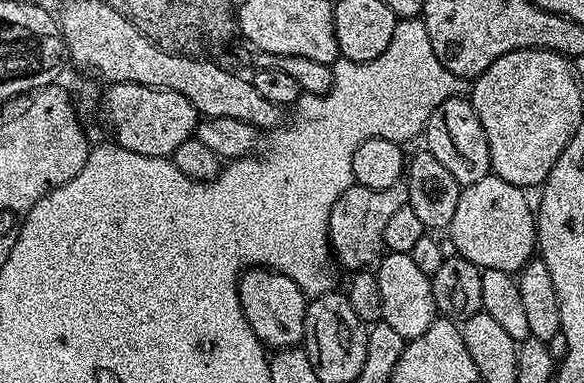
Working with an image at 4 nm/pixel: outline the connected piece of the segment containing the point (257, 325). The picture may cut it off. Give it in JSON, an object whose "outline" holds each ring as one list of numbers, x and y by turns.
{"outline":[[269,266,265,268,247,267,238,280,240,306,244,318,248,318,248,326,252,326,252,334,267,349,292,348,301,345,306,338,304,322,306,321,306,305,308,298,288,278,279,272,273,272]]}

